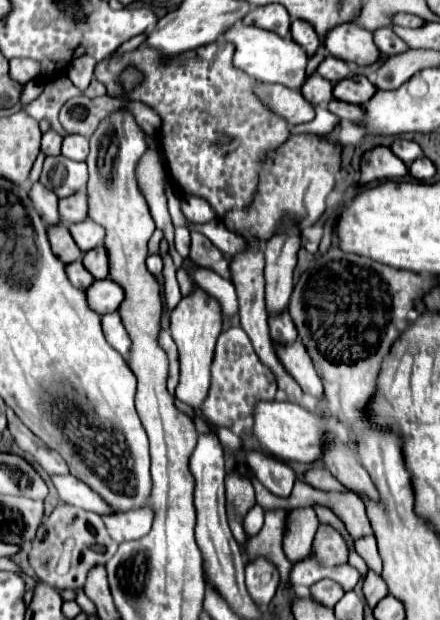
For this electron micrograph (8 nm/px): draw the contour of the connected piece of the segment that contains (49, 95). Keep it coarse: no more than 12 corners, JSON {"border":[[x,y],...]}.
{"border":[[68,77],[46,83],[26,113],[48,119],[50,129],[66,137],[58,121],[60,105],[82,95]]}

